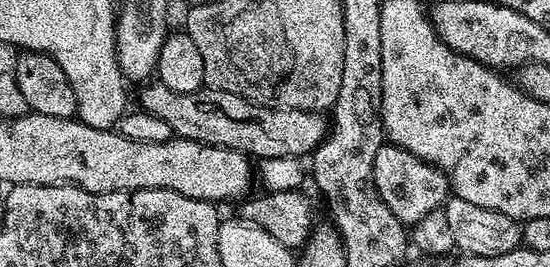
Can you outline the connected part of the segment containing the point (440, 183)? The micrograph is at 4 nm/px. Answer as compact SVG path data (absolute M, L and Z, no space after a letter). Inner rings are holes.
M383 142L380 150L376 150L374 185L380 198L384 198L384 206L388 206L388 210L407 226L420 222L424 214L432 214L432 210L443 207L452 192L450 177L442 169L389 142Z

